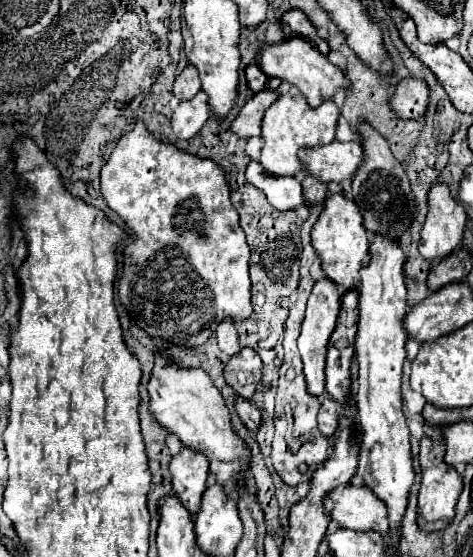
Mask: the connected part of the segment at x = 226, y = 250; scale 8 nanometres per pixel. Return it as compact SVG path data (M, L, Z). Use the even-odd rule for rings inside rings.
M139 121L133 131L125 133L121 137L121 141L113 149L109 161L103 165L103 169L101 169L101 195L107 201L107 205L125 221L129 233L133 235L131 243L127 243L125 249L123 249L123 275L121 275L121 281L119 281L119 299L125 305L125 309L129 311L131 319L141 329L145 329L151 337L159 337L159 339L165 337L163 341L169 341L177 347L199 347L215 333L215 329L217 329L217 325L221 323L223 317L233 317L235 321L243 321L253 313L251 281L249 281L249 269L247 269L251 249L245 243L245 233L239 225L239 213L235 211L235 207L229 199L229 187L227 187L227 181L225 181L225 173L215 161L185 153L171 143L163 143L163 141L155 139L153 133L147 131L143 121Z

